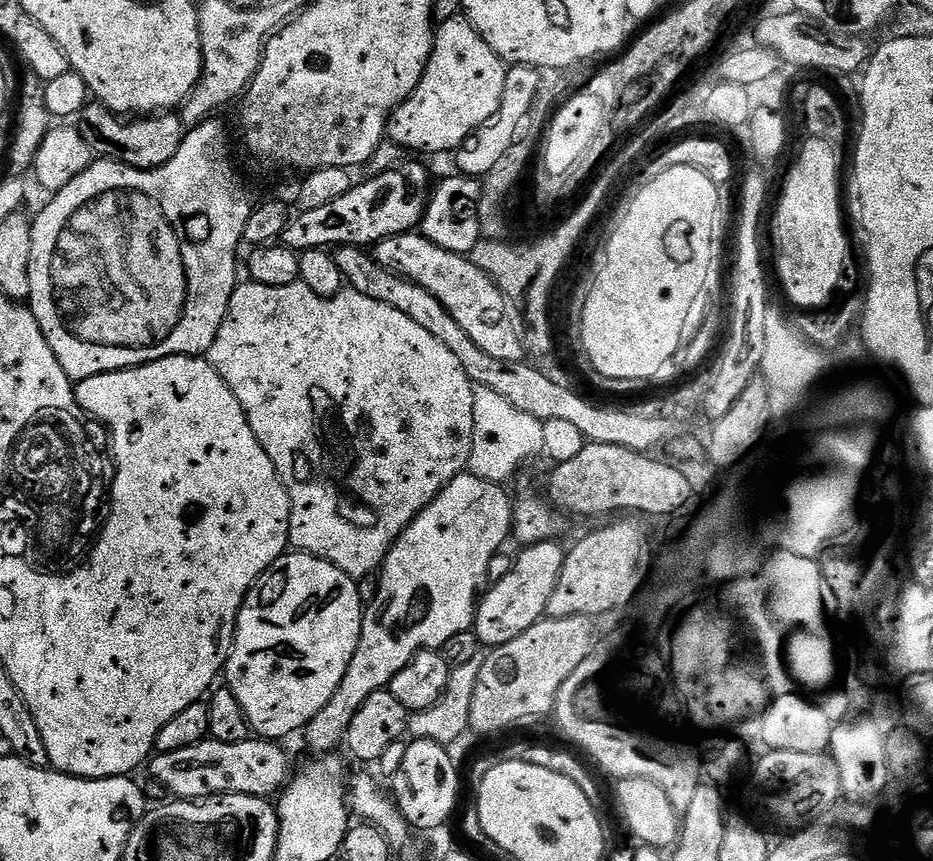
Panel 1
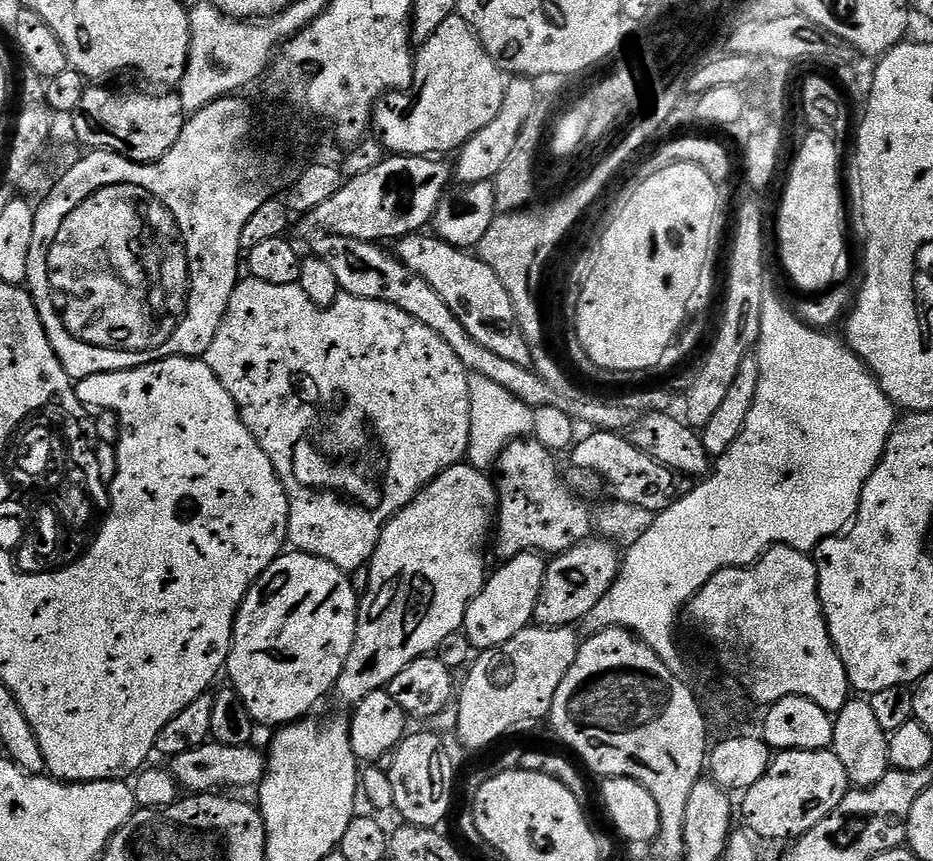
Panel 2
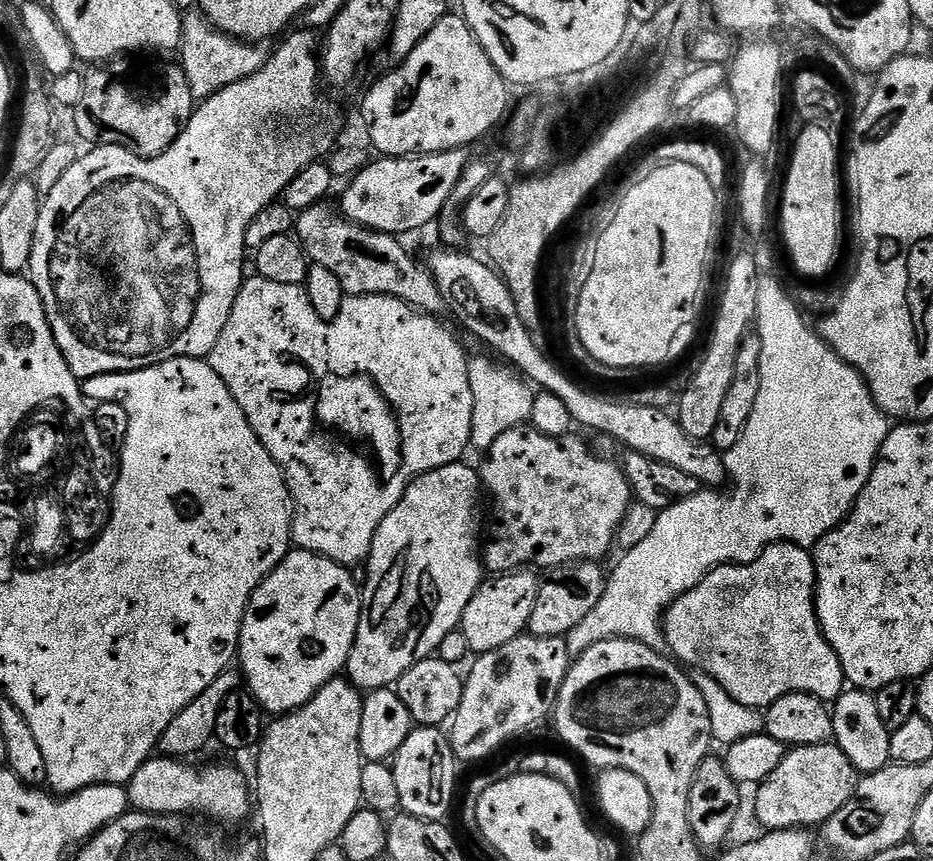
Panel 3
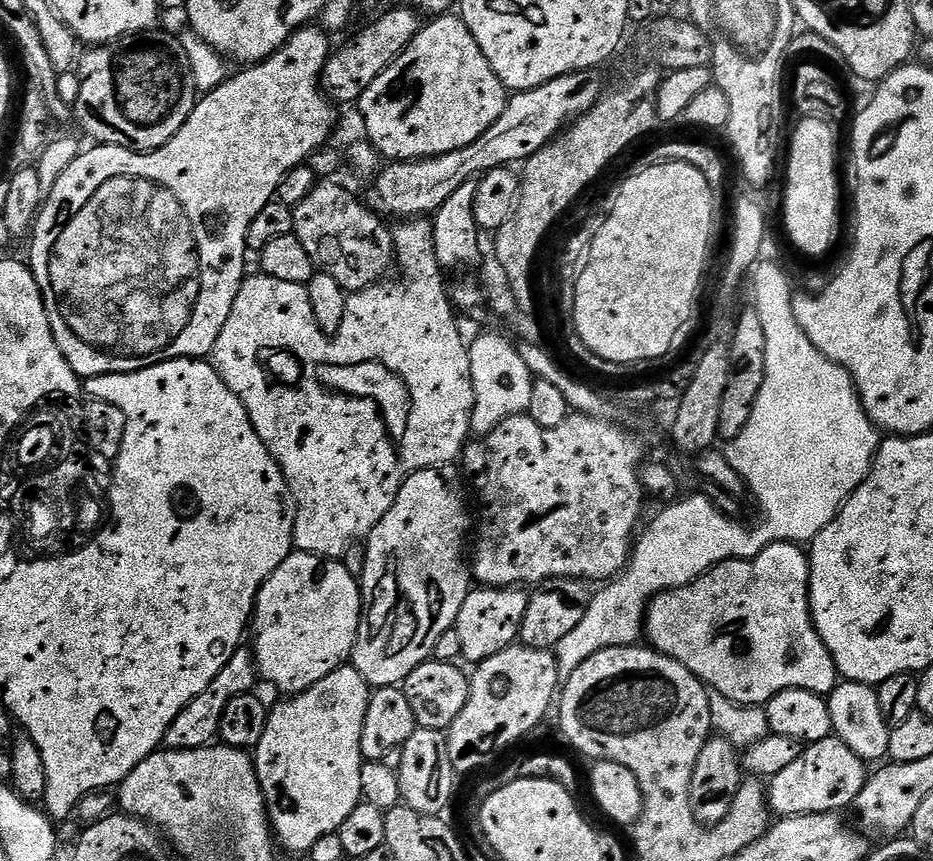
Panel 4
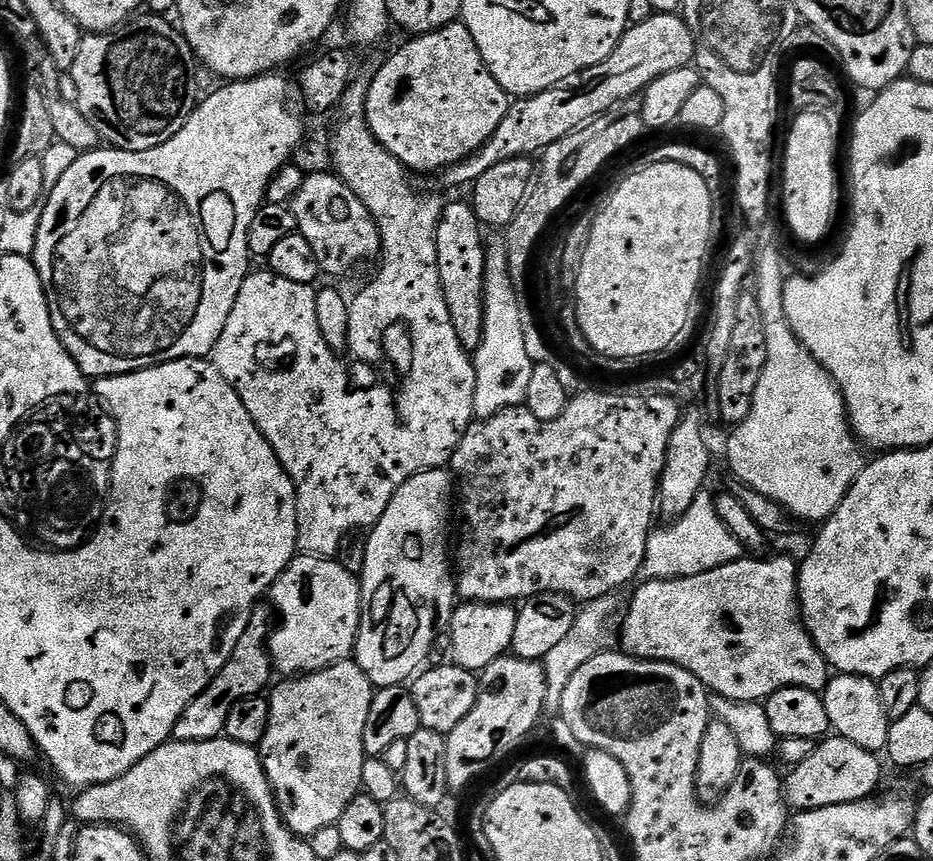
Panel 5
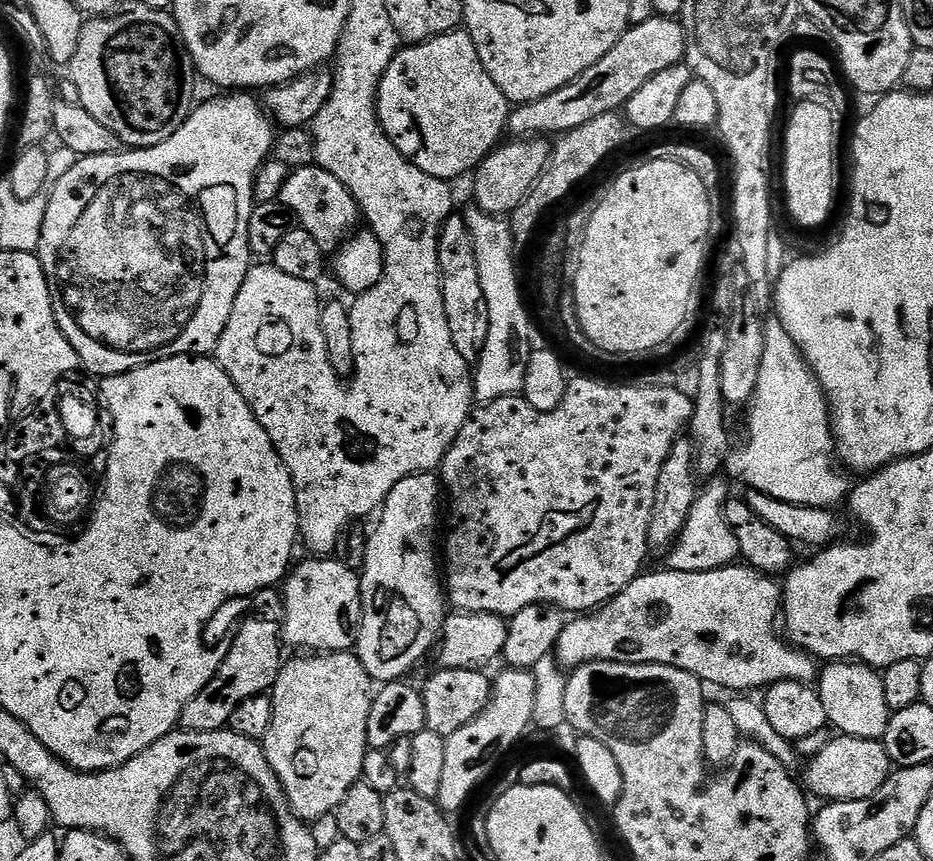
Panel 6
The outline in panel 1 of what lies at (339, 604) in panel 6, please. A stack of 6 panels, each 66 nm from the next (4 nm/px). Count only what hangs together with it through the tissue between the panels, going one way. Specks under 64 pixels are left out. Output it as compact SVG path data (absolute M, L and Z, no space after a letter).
M292 550L278 557L248 591L236 619L232 649L228 651L226 687L238 698L249 729L259 739L280 742L291 732L299 733L338 690L362 634L366 604L363 599L360 601L356 584L359 583L338 566L309 552Z

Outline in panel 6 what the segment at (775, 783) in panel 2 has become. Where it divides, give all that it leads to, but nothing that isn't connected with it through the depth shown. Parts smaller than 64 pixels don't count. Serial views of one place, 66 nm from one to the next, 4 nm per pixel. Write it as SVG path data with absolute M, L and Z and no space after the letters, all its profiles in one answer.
M843 734L833 735L832 741L819 754L811 757L807 764L808 773L802 776L803 783L807 791L813 797L816 795L820 802L870 798L878 794L878 790L894 771L892 760L886 754L881 741Z

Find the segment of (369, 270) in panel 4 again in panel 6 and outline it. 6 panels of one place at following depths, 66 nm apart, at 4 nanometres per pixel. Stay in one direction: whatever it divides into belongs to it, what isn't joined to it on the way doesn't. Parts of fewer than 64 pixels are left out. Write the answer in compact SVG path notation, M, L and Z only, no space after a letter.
M319 166L291 169L280 191L279 201L292 211L295 223L314 237L314 242L322 246L325 254L335 253L357 231L356 223L362 220L361 210L350 190L342 186L334 174Z

